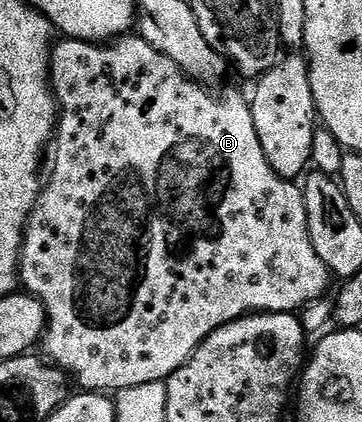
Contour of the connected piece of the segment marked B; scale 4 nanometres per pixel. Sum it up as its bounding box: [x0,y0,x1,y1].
[19,34,331,394]

